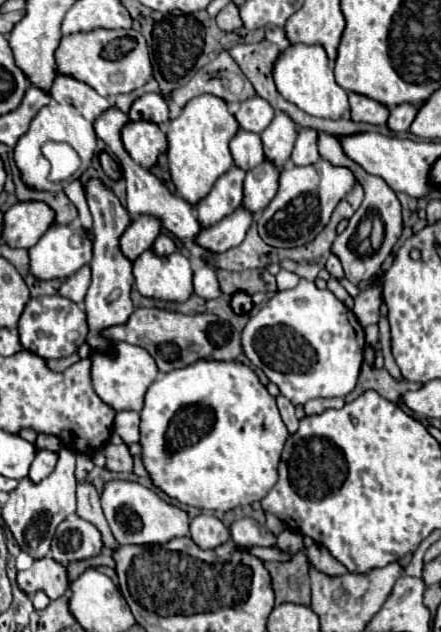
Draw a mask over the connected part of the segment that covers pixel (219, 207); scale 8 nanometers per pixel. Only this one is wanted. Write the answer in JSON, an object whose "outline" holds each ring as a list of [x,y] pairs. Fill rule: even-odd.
{"outline":[[[232,167],[224,173],[212,187],[212,191],[196,205],[200,227],[216,225],[226,215],[234,213],[242,205],[242,181],[246,173],[238,167]]]}

